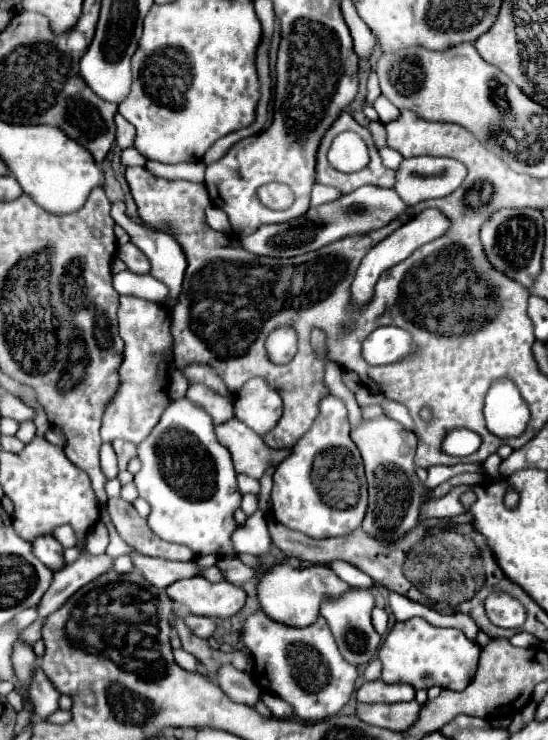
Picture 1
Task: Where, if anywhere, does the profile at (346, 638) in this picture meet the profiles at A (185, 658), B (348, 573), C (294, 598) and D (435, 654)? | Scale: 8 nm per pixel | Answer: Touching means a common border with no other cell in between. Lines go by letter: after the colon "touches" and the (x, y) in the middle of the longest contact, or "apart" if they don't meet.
A: apart
B: touches (361, 588)
C: touches (331, 598)
D: touches (378, 648)

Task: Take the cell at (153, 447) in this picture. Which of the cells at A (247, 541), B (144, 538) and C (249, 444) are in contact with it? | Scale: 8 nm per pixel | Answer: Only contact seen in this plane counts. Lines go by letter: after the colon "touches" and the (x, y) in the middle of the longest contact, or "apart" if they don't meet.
A: touches (231, 540)
B: touches (169, 541)
C: touches (226, 448)

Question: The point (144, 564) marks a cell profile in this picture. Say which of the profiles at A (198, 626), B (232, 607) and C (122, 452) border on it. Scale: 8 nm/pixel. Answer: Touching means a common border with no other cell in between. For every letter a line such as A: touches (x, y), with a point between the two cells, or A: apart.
A: apart
B: touches (180, 579)
C: apart

